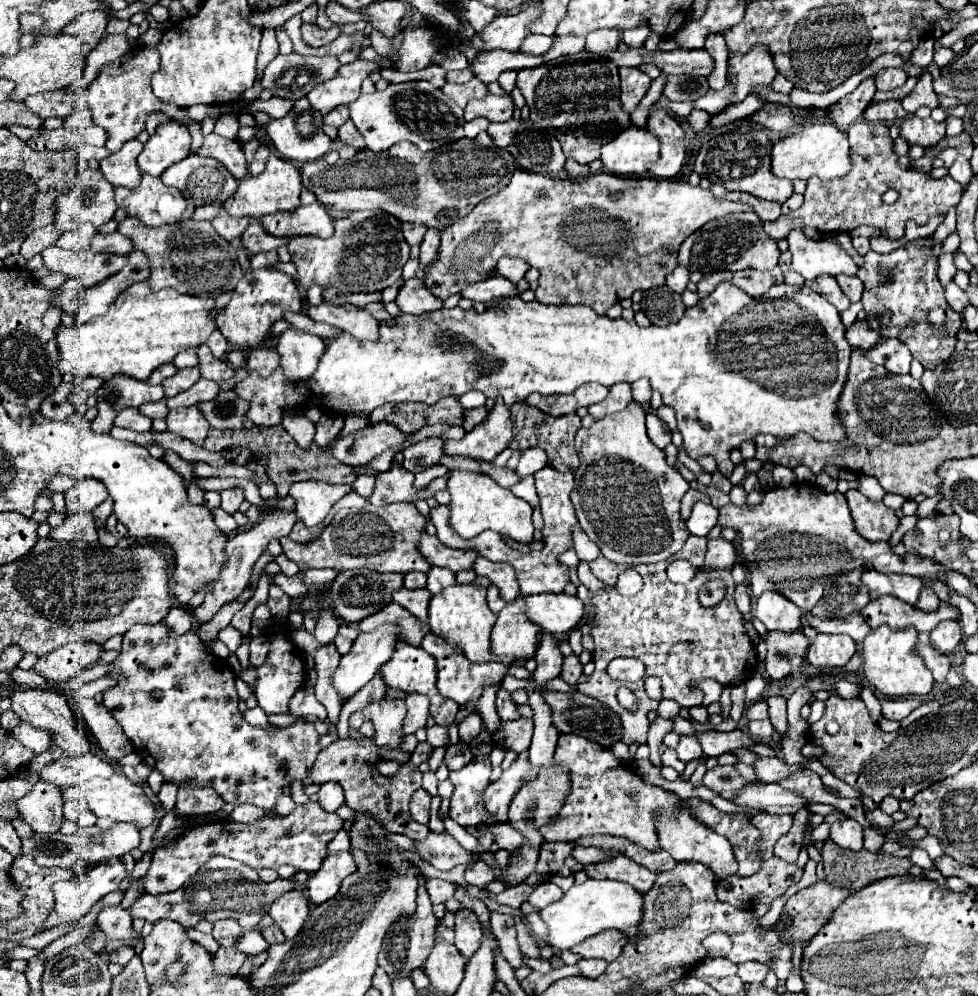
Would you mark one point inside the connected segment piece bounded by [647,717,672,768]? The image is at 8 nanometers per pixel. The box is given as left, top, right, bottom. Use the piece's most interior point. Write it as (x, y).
(660, 727)

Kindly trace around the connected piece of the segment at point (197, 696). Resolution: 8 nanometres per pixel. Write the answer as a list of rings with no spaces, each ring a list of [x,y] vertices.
[[[158,623],[158,625],[134,625],[134,627],[130,627],[130,629],[124,633],[122,653],[120,653],[120,657],[118,657],[112,665],[114,665],[114,671],[110,673],[110,677],[116,679],[116,685],[102,693],[102,705],[104,705],[104,707],[112,713],[112,717],[122,725],[126,737],[128,737],[128,739],[132,741],[132,745],[134,745],[134,753],[142,757],[142,763],[148,765],[150,769],[160,771],[166,781],[176,783],[178,787],[182,787],[182,783],[184,783],[186,777],[188,777],[194,787],[200,789],[200,785],[208,785],[208,787],[212,787],[224,801],[230,801],[230,803],[234,803],[234,805],[238,805],[238,803],[252,803],[252,805],[264,809],[266,813],[274,813],[274,803],[276,803],[276,797],[282,793],[282,787],[284,787],[284,785],[292,785],[292,781],[296,781],[296,779],[304,779],[306,773],[308,773],[308,769],[312,767],[312,763],[314,763],[318,751],[320,751],[320,747],[318,747],[318,733],[316,733],[314,725],[304,723],[302,719],[298,719],[298,723],[294,723],[292,727],[276,729],[276,731],[266,731],[266,729],[260,729],[260,727],[254,727],[254,725],[246,723],[244,717],[242,717],[242,713],[238,711],[236,673],[232,671],[232,667],[230,667],[230,663],[228,663],[226,659],[216,657],[216,655],[200,641],[196,629],[190,629],[188,633],[174,637],[174,635],[172,635],[172,629],[166,627],[164,623]]]

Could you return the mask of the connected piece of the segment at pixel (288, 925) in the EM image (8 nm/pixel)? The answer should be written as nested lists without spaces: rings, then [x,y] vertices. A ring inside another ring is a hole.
[[[294,889],[294,891],[284,893],[280,899],[276,899],[270,905],[268,915],[284,931],[286,939],[292,939],[300,931],[300,927],[304,925],[308,911],[310,911],[310,905],[308,905],[304,891]]]

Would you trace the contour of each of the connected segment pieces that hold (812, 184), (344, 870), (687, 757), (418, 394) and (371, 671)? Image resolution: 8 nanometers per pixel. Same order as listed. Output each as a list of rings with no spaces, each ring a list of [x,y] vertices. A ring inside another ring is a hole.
[[[860,121],[850,125],[847,131],[848,141],[850,143],[850,154],[852,159],[856,159],[854,163],[854,171],[850,171],[846,177],[840,179],[830,179],[830,181],[822,181],[818,177],[810,177],[808,179],[808,187],[804,193],[804,205],[800,209],[794,211],[794,217],[778,217],[778,221],[764,221],[764,231],[772,237],[772,239],[784,239],[792,229],[804,229],[804,227],[814,227],[820,233],[850,233],[862,225],[876,225],[884,231],[884,235],[888,239],[900,239],[904,237],[906,231],[906,221],[916,221],[918,225],[926,225],[934,215],[946,215],[950,207],[956,207],[960,201],[960,193],[962,187],[950,179],[948,175],[942,179],[932,179],[928,173],[922,173],[914,167],[900,167],[898,163],[898,155],[894,153],[894,139],[888,133],[888,127],[884,123],[870,123],[870,121]],[[888,189],[896,189],[900,193],[896,203],[884,203],[882,195]]]
[[[348,851],[340,855],[328,853],[322,867],[316,873],[312,873],[306,883],[310,901],[314,905],[320,905],[326,899],[332,899],[338,893],[340,883],[352,873],[356,873],[356,863]]]
[[[680,737],[676,753],[678,753],[680,761],[688,763],[692,759],[698,759],[702,755],[702,749],[700,749],[700,743],[694,737]]]
[[[720,283],[714,293],[710,293],[706,299],[700,299],[694,307],[688,307],[686,313],[682,315],[682,319],[678,323],[670,323],[666,327],[638,327],[636,321],[626,321],[626,319],[608,319],[606,315],[598,315],[594,309],[584,307],[584,305],[542,305],[538,301],[532,303],[524,303],[520,297],[508,297],[502,301],[502,309],[494,311],[494,309],[486,309],[484,313],[476,313],[474,309],[464,311],[460,307],[454,309],[438,309],[438,311],[430,311],[430,313],[422,313],[422,315],[398,315],[394,317],[394,325],[388,323],[380,323],[380,337],[378,341],[358,341],[352,339],[350,335],[342,333],[340,337],[332,339],[324,351],[324,355],[318,361],[318,369],[312,373],[312,377],[304,379],[304,381],[292,381],[282,365],[278,365],[268,377],[260,377],[258,371],[252,371],[250,377],[242,383],[238,383],[234,387],[234,393],[250,403],[250,409],[246,411],[246,417],[254,423],[254,425],[266,425],[266,427],[274,427],[274,425],[282,425],[282,419],[286,415],[288,409],[296,409],[296,407],[322,407],[322,397],[330,397],[333,399],[333,412],[344,415],[370,415],[376,407],[386,405],[386,403],[426,403],[432,405],[436,403],[440,397],[446,395],[464,395],[470,389],[482,391],[486,397],[504,397],[506,405],[512,405],[516,401],[526,399],[530,393],[538,391],[542,395],[554,395],[554,393],[572,393],[576,387],[584,385],[584,383],[600,383],[600,385],[614,385],[620,381],[632,383],[638,377],[648,377],[650,385],[654,391],[660,391],[664,405],[672,407],[676,411],[676,419],[678,419],[678,431],[684,437],[684,449],[692,459],[698,459],[700,455],[712,455],[718,461],[718,469],[724,475],[730,475],[734,469],[734,463],[730,461],[730,451],[740,447],[742,441],[752,439],[758,433],[770,433],[774,437],[792,437],[798,431],[804,431],[808,435],[812,435],[818,441],[840,441],[846,443],[846,435],[844,435],[844,427],[838,425],[836,421],[836,401],[838,395],[842,391],[842,385],[846,381],[848,375],[848,363],[850,363],[850,343],[844,337],[844,325],[840,321],[840,313],[838,309],[818,291],[814,291],[812,287],[804,285],[804,287],[796,287],[796,285],[788,285],[788,283],[780,283],[770,287],[770,291],[762,297],[750,297],[746,293],[742,293],[740,289],[736,289],[732,283]]]
[[[380,627],[374,633],[360,633],[358,635],[358,639],[352,645],[352,651],[346,653],[346,655],[342,655],[340,665],[334,671],[334,675],[332,675],[332,687],[336,689],[340,701],[346,701],[354,693],[358,693],[378,673],[378,669],[392,657],[394,645],[400,639],[398,633],[400,633],[398,627]]]

